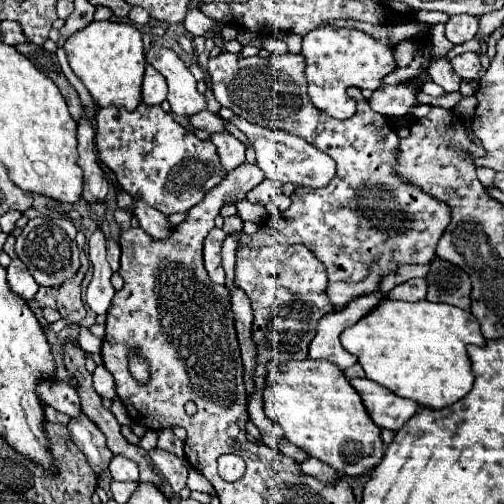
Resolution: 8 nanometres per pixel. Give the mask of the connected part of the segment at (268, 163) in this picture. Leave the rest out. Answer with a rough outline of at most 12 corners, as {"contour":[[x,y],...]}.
{"contour":[[230,122],[266,178],[322,188],[336,162],[292,134]]}

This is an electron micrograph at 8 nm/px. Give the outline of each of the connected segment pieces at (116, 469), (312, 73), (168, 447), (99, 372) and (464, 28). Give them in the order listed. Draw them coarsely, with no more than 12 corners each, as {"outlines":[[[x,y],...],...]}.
{"outlines":[[[114,456],[110,474],[114,480],[138,482],[138,464],[126,456]],[[352,26],[304,36],[312,104],[340,120],[376,90],[394,48]],[[158,430],[158,448],[184,456],[182,440],[172,430]],[[98,366],[92,374],[100,398],[116,398],[114,378]],[[450,16],[446,38],[464,44],[478,32],[476,16]]]}

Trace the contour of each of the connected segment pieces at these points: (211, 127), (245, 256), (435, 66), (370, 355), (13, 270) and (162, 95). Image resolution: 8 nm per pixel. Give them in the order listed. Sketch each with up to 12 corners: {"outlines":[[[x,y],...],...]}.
{"outlines":[[[210,110],[188,118],[192,128],[224,132],[224,120]],[[238,248],[236,286],[254,310],[260,386],[248,402],[264,444],[268,364],[304,360],[328,304],[326,266],[308,248]],[[446,56],[432,58],[428,74],[446,92],[458,92],[460,78]],[[388,298],[340,340],[430,410],[472,390],[466,310]],[[20,260],[6,268],[8,286],[30,302],[40,286]],[[146,66],[142,102],[162,104],[166,80],[152,66]]]}

